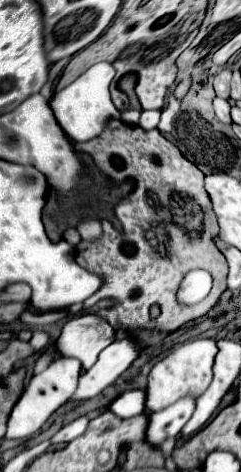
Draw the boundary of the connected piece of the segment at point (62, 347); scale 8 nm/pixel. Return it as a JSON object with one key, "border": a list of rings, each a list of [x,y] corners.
{"border":[[[82,314],[64,324],[56,346],[58,354],[78,358],[82,368],[88,370],[94,366],[100,350],[112,344],[114,338],[116,332],[106,320],[94,314]]]}

